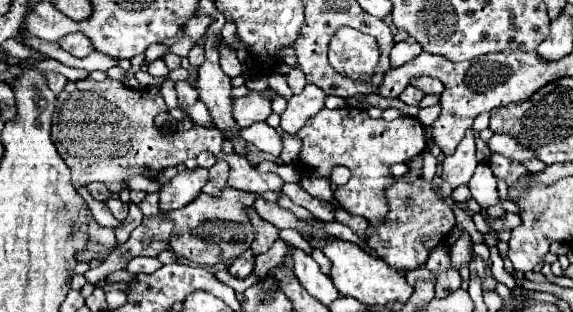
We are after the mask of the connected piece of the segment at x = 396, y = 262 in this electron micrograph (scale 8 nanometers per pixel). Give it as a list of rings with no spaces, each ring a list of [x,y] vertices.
[[[422,177],[414,183],[398,179],[386,187],[386,201],[390,207],[386,215],[386,263],[398,271],[416,269],[426,263],[432,249],[438,247],[438,243],[444,243],[452,233],[456,225],[454,211],[434,191],[434,181],[426,181]]]

